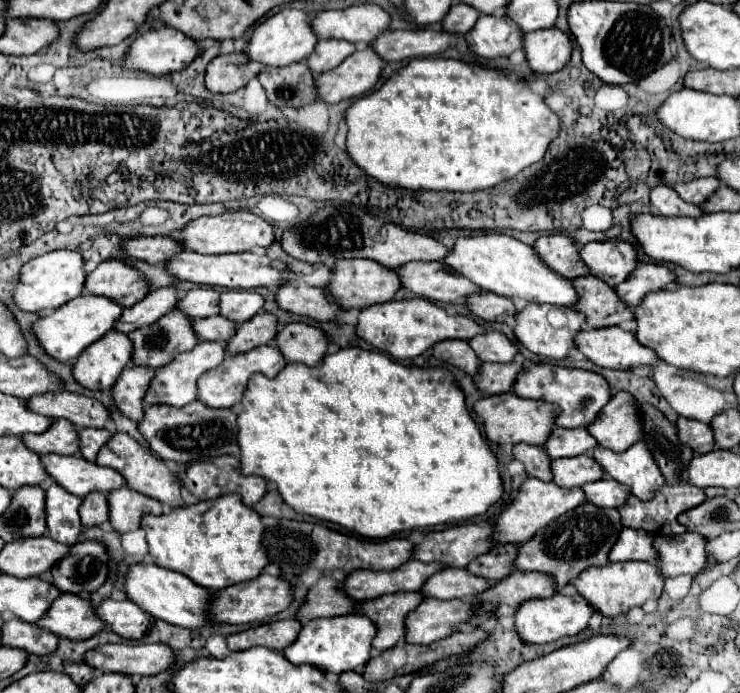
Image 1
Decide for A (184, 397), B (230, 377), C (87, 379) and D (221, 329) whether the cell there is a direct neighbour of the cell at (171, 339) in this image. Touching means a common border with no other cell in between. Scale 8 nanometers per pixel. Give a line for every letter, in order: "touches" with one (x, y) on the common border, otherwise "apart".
A: touches (176, 356)
B: apart
C: touches (131, 348)
D: touches (194, 332)

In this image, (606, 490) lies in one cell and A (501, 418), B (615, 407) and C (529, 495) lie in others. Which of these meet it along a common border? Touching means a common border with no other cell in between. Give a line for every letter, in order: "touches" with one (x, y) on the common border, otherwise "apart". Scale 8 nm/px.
A: apart
B: apart
C: touches (583, 494)

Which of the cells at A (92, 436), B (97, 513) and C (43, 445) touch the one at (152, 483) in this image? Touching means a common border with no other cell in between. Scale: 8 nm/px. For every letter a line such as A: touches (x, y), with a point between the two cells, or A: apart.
A: touches (102, 447)
B: apart
C: apart

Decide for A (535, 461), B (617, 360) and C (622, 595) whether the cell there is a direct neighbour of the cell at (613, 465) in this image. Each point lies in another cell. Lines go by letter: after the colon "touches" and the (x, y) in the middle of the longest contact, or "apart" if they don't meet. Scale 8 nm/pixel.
A: apart
B: apart
C: apart

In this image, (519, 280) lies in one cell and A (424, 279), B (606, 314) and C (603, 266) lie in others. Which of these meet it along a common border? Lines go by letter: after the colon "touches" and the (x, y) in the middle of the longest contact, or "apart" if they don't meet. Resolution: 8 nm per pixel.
A: touches (461, 274)
B: touches (575, 293)
C: apart

